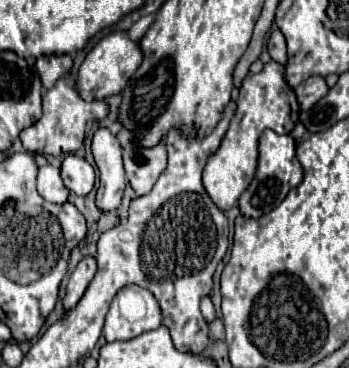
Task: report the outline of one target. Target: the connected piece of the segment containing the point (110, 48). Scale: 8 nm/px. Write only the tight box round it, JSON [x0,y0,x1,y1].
[77,32,143,100]

